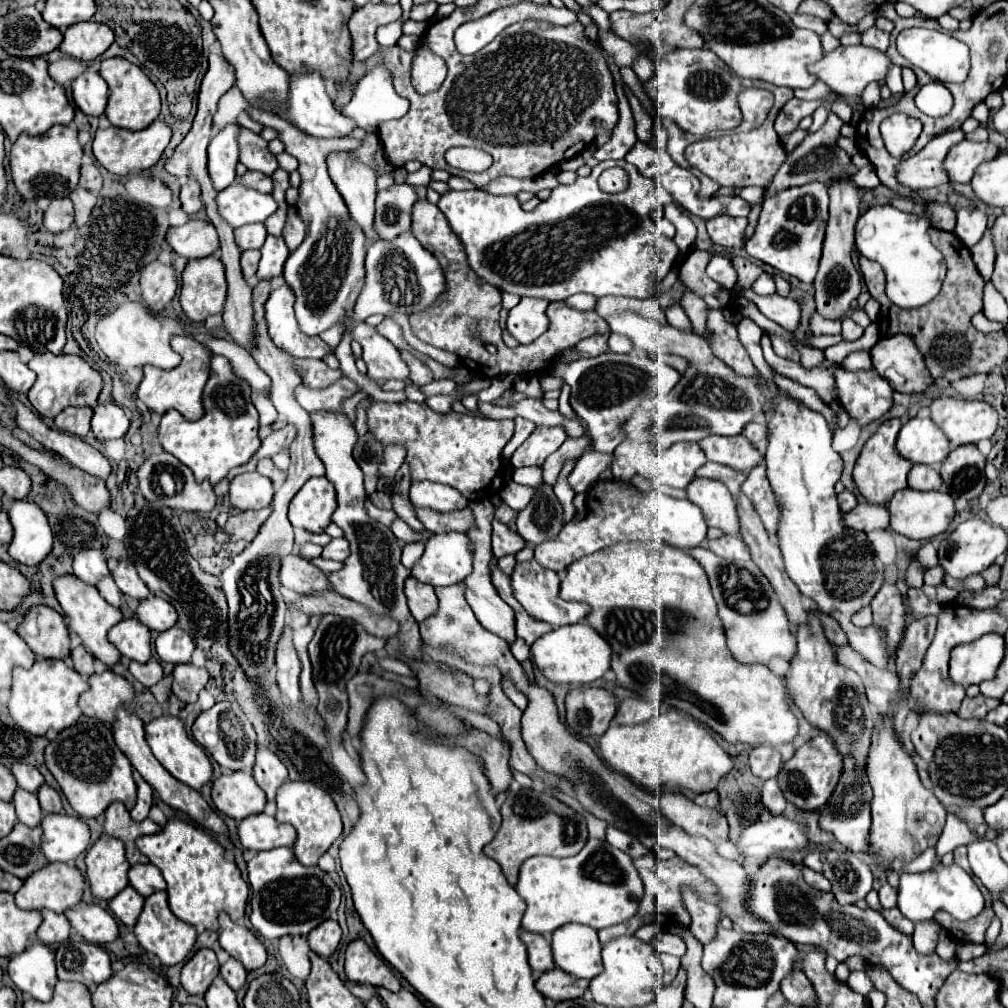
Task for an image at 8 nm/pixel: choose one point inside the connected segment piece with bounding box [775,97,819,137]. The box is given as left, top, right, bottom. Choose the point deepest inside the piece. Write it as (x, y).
(788, 119)

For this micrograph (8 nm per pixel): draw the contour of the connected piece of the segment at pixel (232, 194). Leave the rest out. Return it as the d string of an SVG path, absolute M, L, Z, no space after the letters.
M233 183L217 193L217 209L231 227L243 227L265 221L271 213L277 211L277 203L269 193L259 193Z

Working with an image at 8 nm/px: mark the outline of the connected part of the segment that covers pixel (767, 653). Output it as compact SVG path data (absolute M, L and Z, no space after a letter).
M693 547L689 549L689 555L705 569L709 577L711 591L719 607L717 615L725 629L727 647L737 661L767 665L775 657L791 659L795 655L795 635L789 629L785 609L781 607L767 577L753 561L733 563L721 559L705 547Z

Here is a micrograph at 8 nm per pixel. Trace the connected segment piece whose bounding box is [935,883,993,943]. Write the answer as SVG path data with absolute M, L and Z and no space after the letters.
M979 883L979 889L981 889L981 893L985 897L985 909L977 917L973 917L969 921L957 921L957 919L953 919L951 915L947 915L943 911L939 911L935 915L935 921L941 927L945 927L955 939L959 939L963 943L983 943L983 935L985 935L985 931L987 931L987 927L991 925L991 919L993 919L991 895L989 895L987 889L981 887L981 883Z

